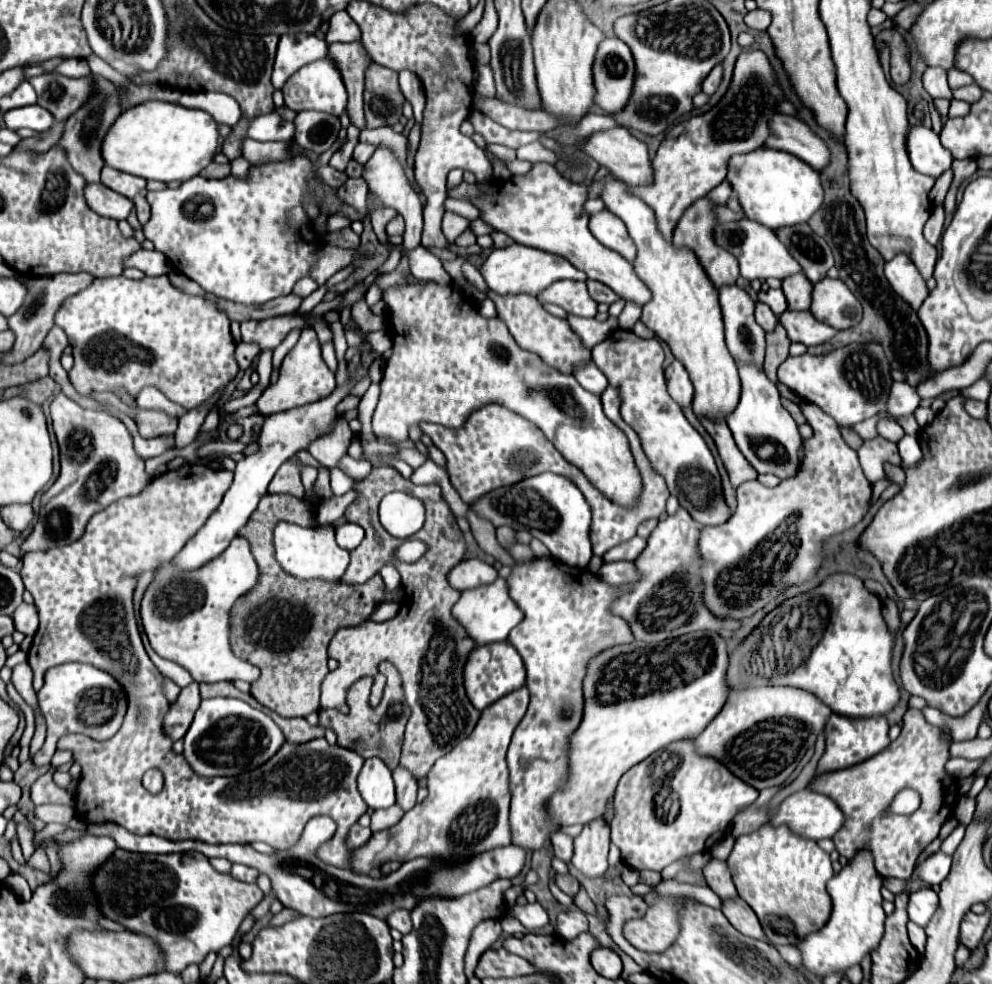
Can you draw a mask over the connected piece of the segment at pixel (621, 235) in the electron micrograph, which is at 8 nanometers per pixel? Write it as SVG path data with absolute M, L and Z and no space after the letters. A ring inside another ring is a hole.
M600 210L600 212L590 214L590 232L606 248L610 248L614 252L620 252L630 262L634 260L634 254L636 254L634 242L626 232L624 222L618 216L614 216L612 212Z

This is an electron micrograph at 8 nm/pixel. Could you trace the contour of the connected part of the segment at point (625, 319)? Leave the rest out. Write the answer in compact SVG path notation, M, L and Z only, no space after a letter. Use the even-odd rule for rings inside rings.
M626 300L626 306L622 310L622 314L618 316L618 322L620 322L620 328L624 330L632 330L632 326L636 324L636 320L640 320L640 314L642 314L642 306Z

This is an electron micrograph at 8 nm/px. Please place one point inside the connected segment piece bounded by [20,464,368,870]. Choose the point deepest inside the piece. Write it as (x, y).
(83, 591)

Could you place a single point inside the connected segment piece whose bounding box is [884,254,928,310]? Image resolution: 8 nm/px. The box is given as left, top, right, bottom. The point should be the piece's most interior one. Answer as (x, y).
(901, 273)

